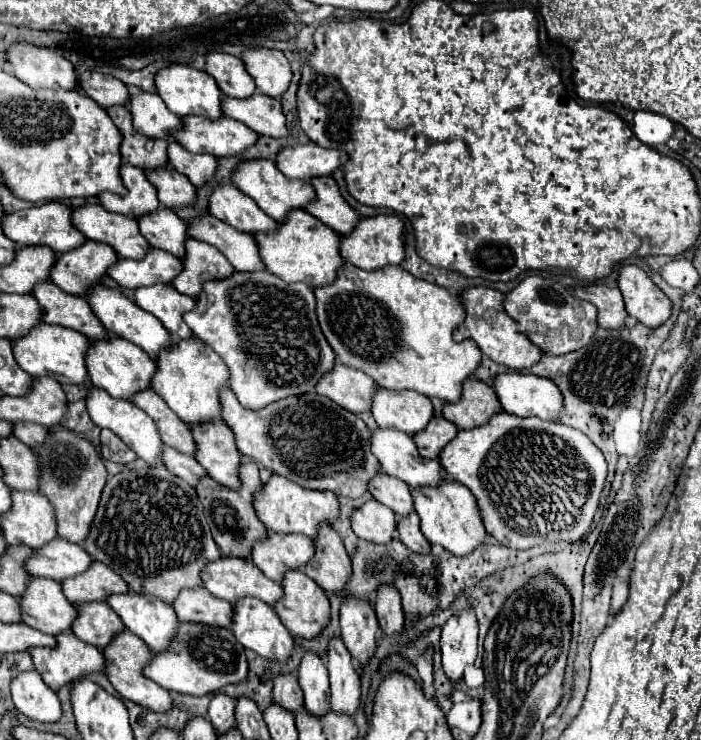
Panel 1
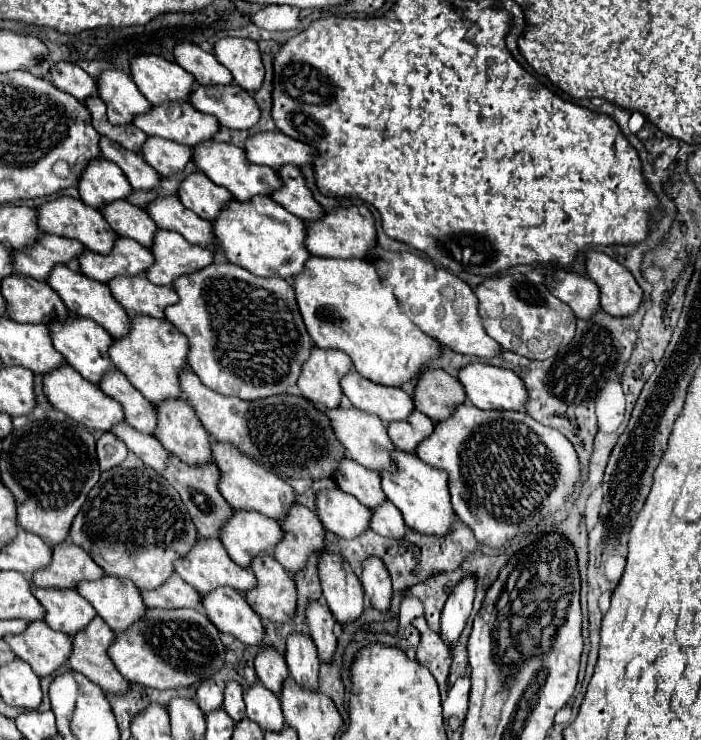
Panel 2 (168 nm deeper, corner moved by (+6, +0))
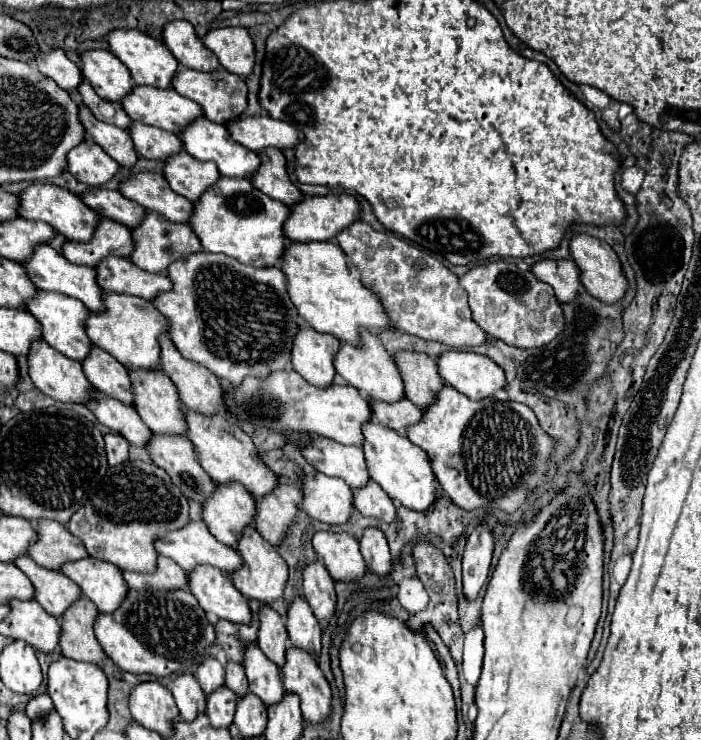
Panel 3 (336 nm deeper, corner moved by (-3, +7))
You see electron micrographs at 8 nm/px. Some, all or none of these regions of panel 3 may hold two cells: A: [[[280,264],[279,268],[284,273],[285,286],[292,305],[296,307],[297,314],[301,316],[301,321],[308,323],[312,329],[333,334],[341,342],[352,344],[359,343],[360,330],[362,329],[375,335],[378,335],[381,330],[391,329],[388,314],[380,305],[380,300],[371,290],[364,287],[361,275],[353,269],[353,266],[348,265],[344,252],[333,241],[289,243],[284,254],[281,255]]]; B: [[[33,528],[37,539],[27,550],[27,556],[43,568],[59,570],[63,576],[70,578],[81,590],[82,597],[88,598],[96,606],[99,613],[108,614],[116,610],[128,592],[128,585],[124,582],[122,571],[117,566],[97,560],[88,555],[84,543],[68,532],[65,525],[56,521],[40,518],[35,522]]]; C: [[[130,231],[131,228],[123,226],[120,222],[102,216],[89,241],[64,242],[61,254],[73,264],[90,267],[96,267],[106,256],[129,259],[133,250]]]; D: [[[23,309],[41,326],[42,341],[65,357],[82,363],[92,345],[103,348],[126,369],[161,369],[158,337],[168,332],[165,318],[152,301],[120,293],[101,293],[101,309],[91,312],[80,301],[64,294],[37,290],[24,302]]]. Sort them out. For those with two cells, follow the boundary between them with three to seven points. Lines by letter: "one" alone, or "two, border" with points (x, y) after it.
A: one
B: two, border (88, 556), (66, 561), (59, 569)
C: one
D: two, border (90, 311), (84, 320), (83, 327), (87, 338), (93, 344)

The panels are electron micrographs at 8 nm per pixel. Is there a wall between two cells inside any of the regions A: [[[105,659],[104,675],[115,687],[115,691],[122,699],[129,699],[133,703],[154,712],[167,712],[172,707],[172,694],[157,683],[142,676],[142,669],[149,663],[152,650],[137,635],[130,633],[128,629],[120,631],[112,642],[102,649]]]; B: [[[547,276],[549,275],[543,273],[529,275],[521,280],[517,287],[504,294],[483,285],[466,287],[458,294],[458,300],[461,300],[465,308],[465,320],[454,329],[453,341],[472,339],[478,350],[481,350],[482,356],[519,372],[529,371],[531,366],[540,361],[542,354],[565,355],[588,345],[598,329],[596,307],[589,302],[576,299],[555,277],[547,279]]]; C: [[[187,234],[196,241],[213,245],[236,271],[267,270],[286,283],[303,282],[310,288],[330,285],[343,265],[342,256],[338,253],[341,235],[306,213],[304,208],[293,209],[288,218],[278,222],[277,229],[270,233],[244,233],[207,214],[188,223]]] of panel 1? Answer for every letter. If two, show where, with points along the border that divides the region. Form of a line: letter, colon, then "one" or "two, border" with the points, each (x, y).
A: one
B: two, border (504, 294), (501, 303), (504, 312), (516, 323), (516, 328), (542, 353)
C: two, border (252, 234), (251, 236), (259, 248), (259, 258), (265, 269)

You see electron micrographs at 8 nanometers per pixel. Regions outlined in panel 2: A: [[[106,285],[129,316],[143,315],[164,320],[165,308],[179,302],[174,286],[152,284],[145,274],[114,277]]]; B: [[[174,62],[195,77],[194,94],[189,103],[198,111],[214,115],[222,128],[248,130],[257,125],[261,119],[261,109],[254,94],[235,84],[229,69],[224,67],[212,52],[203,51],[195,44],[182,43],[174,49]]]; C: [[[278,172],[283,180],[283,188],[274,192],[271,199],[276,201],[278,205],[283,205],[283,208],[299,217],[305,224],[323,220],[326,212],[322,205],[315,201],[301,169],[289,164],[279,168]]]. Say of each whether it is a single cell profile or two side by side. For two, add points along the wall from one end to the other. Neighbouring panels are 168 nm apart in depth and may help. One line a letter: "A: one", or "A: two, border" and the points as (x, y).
A: one
B: two, border (233, 81), (231, 84), (196, 84)
C: one

